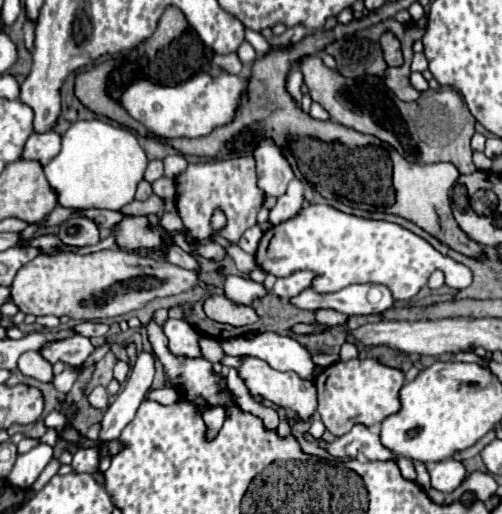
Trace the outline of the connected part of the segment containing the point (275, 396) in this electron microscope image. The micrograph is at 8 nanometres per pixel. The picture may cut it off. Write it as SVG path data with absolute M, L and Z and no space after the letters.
M243 358L239 368L237 368L237 374L245 382L245 386L249 388L251 396L261 396L265 400L271 400L275 406L281 406L285 410L293 410L303 420L307 420L317 410L317 390L315 390L315 384L309 382L309 380L301 380L295 372L273 370L267 362L263 362L259 358Z

